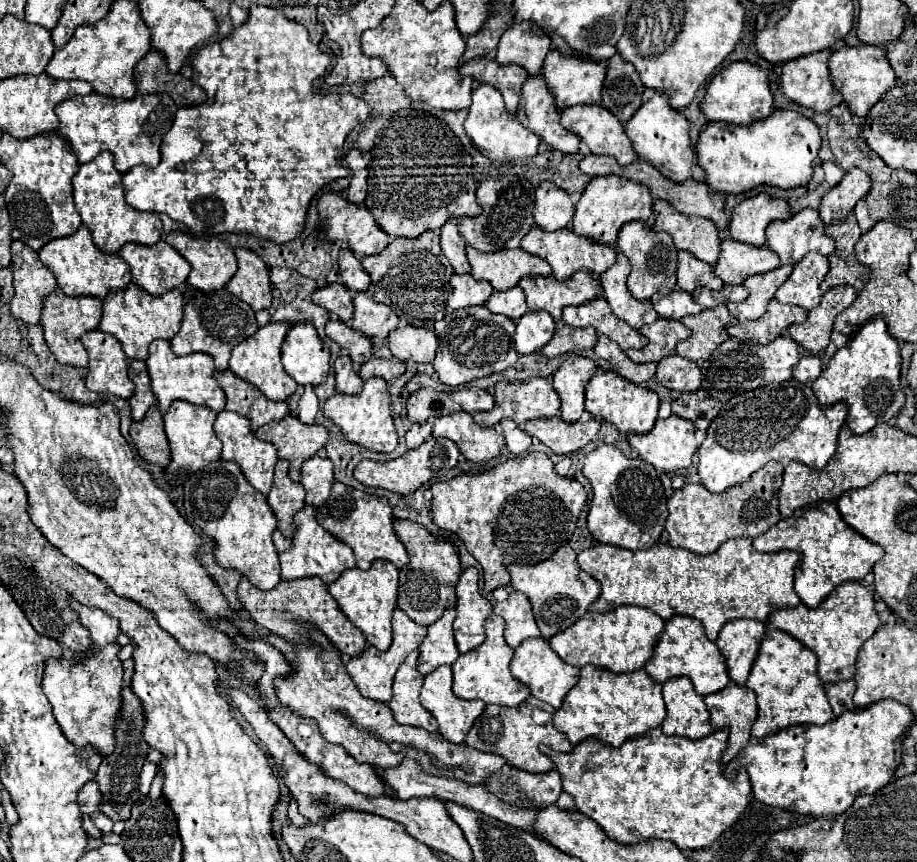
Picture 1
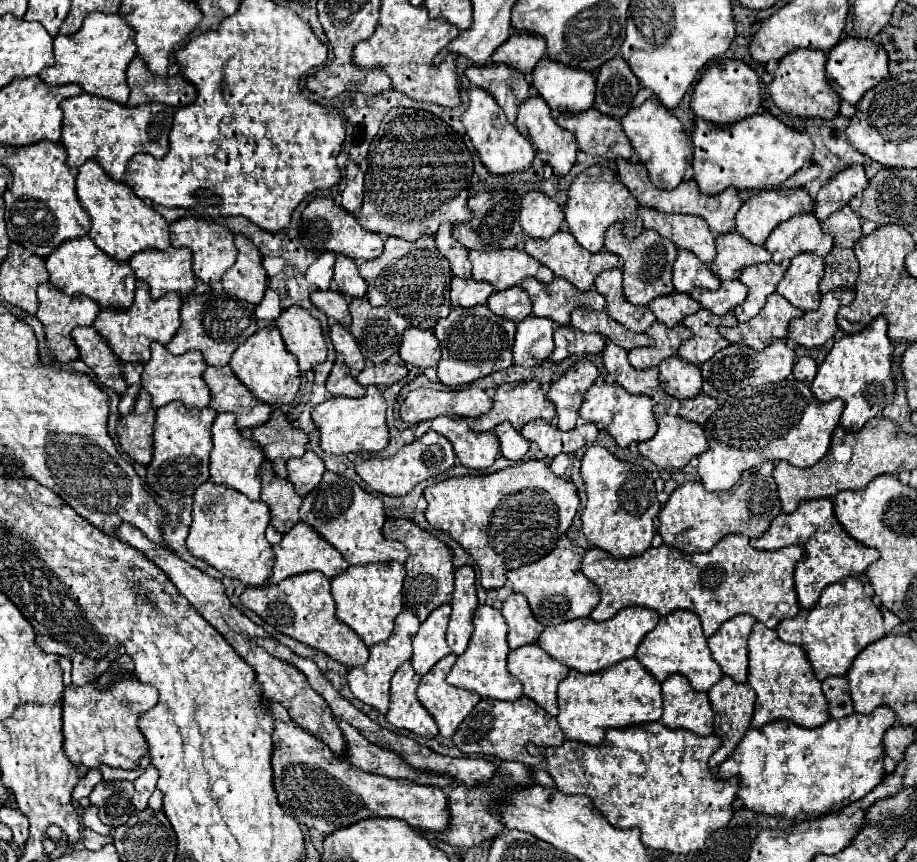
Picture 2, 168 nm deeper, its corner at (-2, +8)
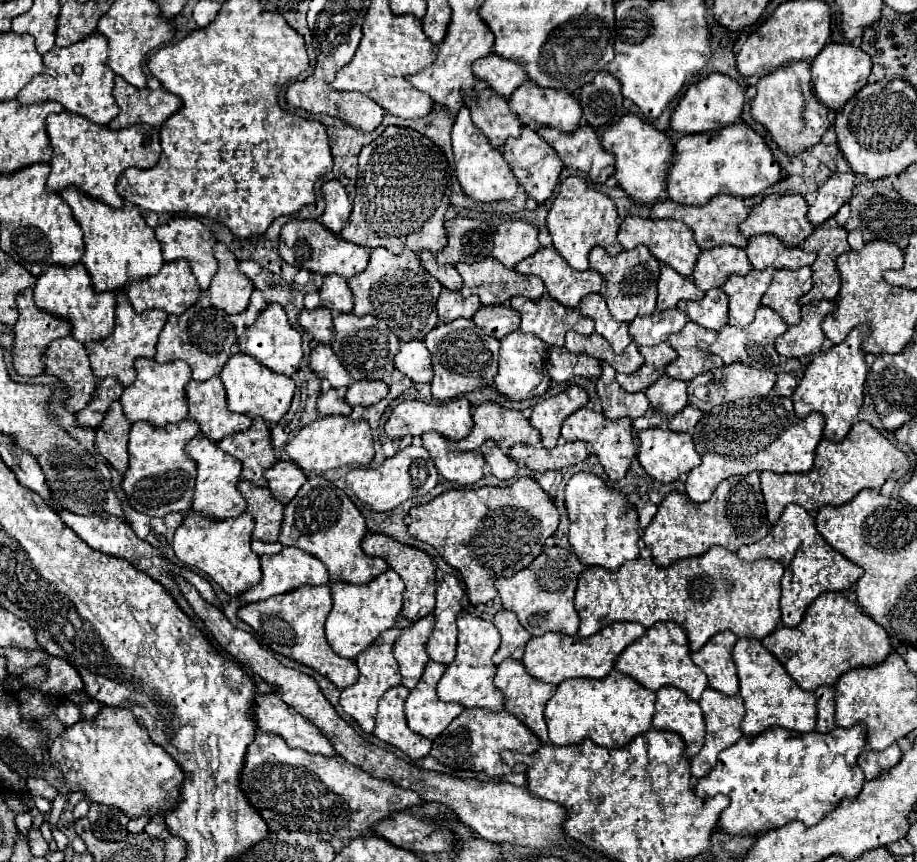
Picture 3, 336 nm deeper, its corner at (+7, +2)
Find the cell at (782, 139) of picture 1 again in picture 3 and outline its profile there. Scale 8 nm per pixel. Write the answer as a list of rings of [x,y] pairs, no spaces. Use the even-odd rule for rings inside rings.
[[[736,122],[710,134],[684,134],[676,142],[674,160],[668,174],[668,198],[678,204],[702,206],[716,194],[752,198],[782,178],[782,166],[776,162],[764,138],[746,122]]]

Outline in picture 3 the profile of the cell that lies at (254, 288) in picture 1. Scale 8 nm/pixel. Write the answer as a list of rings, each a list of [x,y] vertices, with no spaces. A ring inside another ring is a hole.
[[[222,242],[214,246],[214,256],[218,260],[218,272],[210,282],[210,302],[228,314],[240,314],[250,302],[254,284],[238,270],[238,260]]]

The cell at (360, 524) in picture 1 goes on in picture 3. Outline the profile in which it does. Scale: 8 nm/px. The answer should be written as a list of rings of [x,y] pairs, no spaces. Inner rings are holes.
[[[312,474],[308,482],[298,490],[294,500],[286,506],[284,524],[278,542],[282,546],[302,548],[320,558],[330,574],[330,580],[344,580],[352,584],[364,584],[388,570],[388,564],[380,556],[368,556],[362,550],[362,538],[366,534],[366,520],[356,504],[344,490],[326,482],[324,476]]]

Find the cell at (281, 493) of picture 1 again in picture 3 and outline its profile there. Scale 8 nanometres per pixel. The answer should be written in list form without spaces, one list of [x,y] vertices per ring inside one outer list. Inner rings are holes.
[[[242,480],[238,484],[238,490],[244,494],[250,516],[254,518],[256,526],[252,532],[252,538],[264,540],[264,542],[276,542],[282,526],[282,510],[284,506],[280,502],[274,502],[274,496],[266,488],[258,488],[252,482]]]

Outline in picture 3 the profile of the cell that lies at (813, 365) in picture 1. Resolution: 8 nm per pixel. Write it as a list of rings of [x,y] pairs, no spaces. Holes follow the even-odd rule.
[[[778,374],[778,380],[776,380],[776,386],[774,386],[774,392],[778,396],[792,396],[794,390],[798,386],[798,378],[794,374]]]

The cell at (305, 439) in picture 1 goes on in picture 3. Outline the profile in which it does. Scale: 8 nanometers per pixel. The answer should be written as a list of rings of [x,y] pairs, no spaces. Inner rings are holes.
[[[254,418],[252,426],[246,432],[222,438],[218,442],[218,448],[242,462],[242,478],[250,480],[256,486],[266,486],[264,470],[274,466],[278,458],[274,456],[270,426],[264,418]]]

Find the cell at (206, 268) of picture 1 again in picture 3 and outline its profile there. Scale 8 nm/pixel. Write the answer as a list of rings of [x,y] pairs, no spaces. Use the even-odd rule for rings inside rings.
[[[172,218],[156,228],[156,238],[162,244],[164,260],[174,262],[178,258],[186,258],[200,290],[206,290],[218,268],[218,260],[214,258],[214,244],[216,244],[214,234],[198,218]]]

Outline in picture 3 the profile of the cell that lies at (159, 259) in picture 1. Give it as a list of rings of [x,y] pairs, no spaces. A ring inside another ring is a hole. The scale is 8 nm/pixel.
[[[174,260],[170,264],[166,262],[162,266],[162,270],[158,274],[154,274],[154,278],[142,278],[142,282],[130,282],[130,286],[126,286],[124,292],[128,294],[128,300],[136,312],[160,308],[168,314],[182,314],[188,306],[192,306],[196,302],[200,288],[196,284],[196,278],[190,272],[188,262],[186,260]]]

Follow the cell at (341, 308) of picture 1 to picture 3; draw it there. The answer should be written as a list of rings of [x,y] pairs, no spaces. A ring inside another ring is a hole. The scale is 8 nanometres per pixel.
[[[314,308],[314,310],[302,310],[298,316],[298,322],[304,330],[312,332],[314,340],[322,344],[332,344],[334,340],[334,326],[332,326],[332,312],[326,312],[326,308]]]

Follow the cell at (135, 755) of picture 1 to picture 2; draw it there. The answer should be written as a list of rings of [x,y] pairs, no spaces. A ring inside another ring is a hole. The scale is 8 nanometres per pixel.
[[[99,782],[89,796],[91,804],[99,808],[99,818],[103,824],[117,828],[127,824],[135,814],[133,806],[133,782]]]

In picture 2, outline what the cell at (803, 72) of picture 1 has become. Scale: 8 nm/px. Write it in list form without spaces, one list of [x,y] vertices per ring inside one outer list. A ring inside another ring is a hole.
[[[795,50],[789,52],[777,66],[775,78],[769,84],[769,94],[773,102],[791,118],[821,118],[831,120],[839,114],[841,98],[829,86],[825,78],[825,62],[827,56],[821,50]]]

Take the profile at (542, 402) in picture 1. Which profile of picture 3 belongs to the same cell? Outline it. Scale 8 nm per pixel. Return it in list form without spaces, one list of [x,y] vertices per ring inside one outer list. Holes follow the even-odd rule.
[[[484,402],[474,412],[474,428],[470,434],[454,442],[456,450],[478,450],[484,440],[496,440],[502,450],[524,442],[540,446],[542,436],[530,426],[530,420],[524,418],[520,410],[504,410],[496,402]]]

